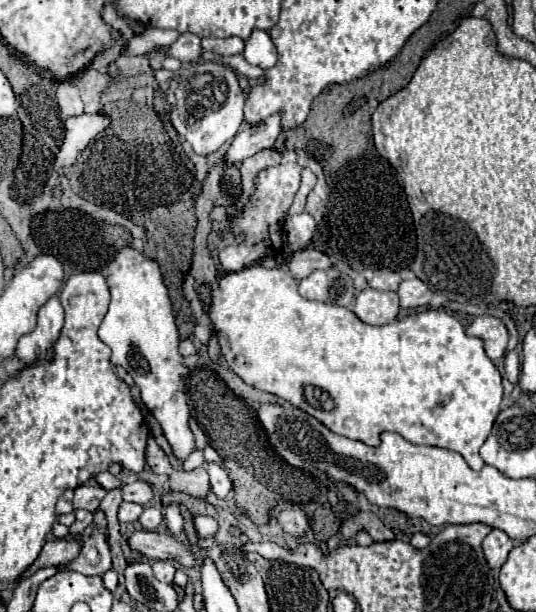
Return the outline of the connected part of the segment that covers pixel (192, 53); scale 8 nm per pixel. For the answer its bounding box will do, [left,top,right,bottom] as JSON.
[158,33,202,63]

